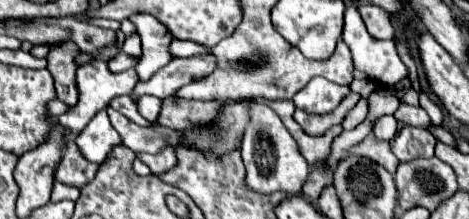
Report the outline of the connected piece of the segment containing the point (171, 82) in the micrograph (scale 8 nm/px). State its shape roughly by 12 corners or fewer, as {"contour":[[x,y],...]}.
{"contour":[[204,55],[172,59],[132,97],[176,95],[212,75],[218,59]]}

